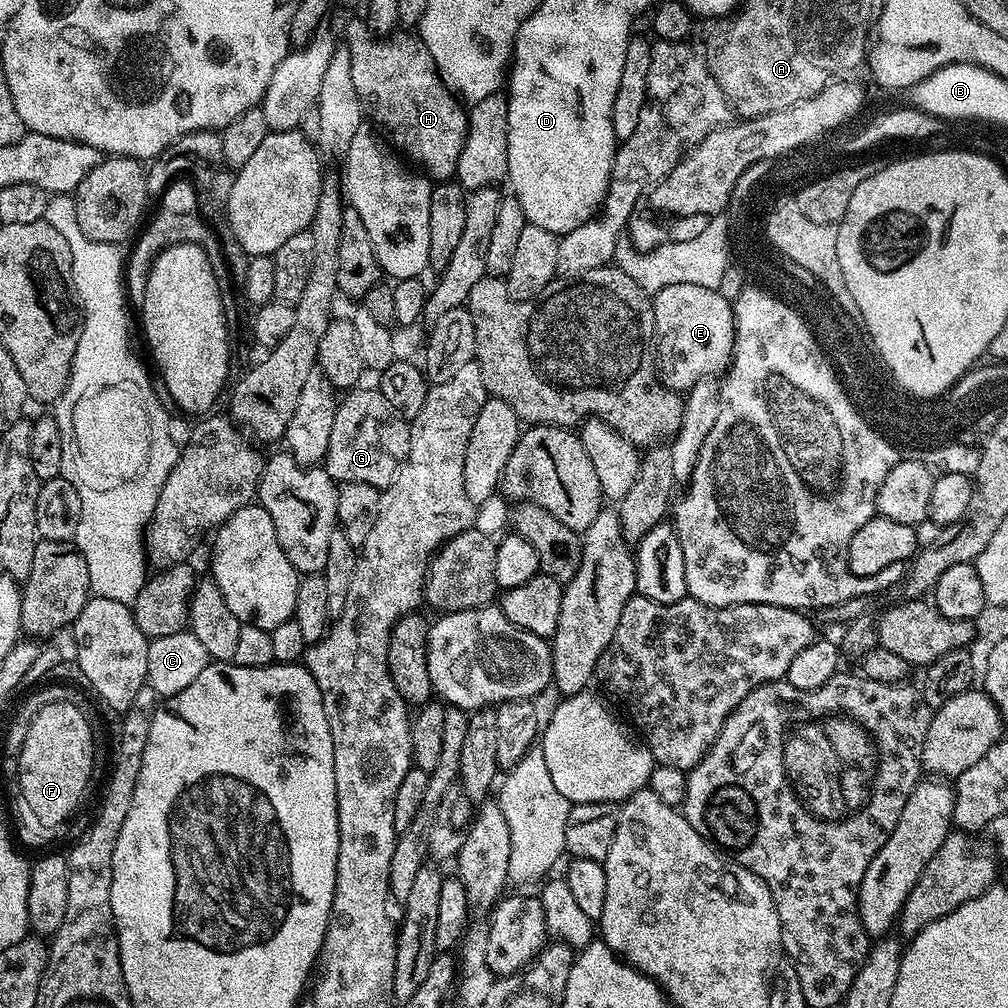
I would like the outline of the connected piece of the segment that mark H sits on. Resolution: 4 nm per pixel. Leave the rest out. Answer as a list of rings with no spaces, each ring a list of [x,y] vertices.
[[[363,19],[349,22],[346,47],[350,54],[350,78],[354,78],[354,90],[367,119],[369,116],[374,123],[381,124],[392,135],[391,143],[413,165],[421,164],[416,166],[433,181],[451,181],[466,142],[468,112],[442,82],[434,58],[430,58],[430,50],[426,50],[419,35],[398,35],[381,38],[368,29]]]

